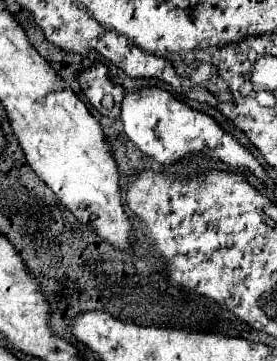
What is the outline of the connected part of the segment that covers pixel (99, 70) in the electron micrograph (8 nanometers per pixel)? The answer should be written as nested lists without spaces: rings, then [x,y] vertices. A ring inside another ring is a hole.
[[[97,63],[95,67],[83,71],[79,75],[79,81],[81,81],[81,87],[83,87],[83,95],[91,101],[91,105],[101,115],[107,115],[111,119],[119,119],[119,115],[121,115],[121,101],[125,99],[125,89],[111,81],[109,69],[105,65]],[[107,95],[113,95],[113,111],[103,105],[103,99]]]

